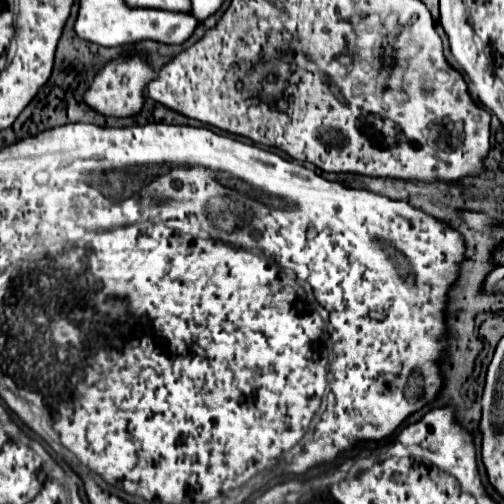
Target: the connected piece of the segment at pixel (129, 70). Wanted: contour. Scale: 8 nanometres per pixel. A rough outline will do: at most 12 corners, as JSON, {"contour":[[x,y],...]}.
{"contour":[[140,56],[112,60],[84,94],[106,116],[140,112],[156,72]]}

